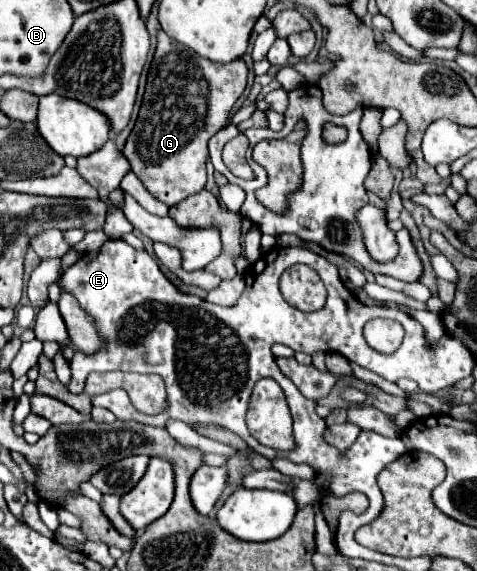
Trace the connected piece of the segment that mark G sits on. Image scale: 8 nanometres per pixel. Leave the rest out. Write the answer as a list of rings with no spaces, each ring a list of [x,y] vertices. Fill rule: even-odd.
[[[159,31],[139,117],[123,147],[125,159],[153,197],[173,207],[205,187],[207,141],[227,125],[229,113],[245,87],[247,65],[243,59],[215,63]]]

